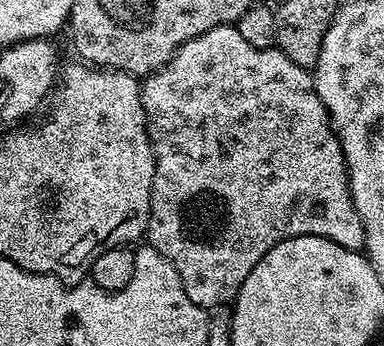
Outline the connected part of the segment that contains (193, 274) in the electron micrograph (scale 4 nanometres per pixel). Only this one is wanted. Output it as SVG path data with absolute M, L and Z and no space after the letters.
M232 24L218 26L186 42L161 69L142 79L141 89L147 135L155 153L151 211L145 238L154 250L169 260L169 264L173 264L173 268L177 268L177 276L181 276L181 285L193 304L211 312L234 303L241 284L245 284L245 276L257 268L261 256L265 256L269 248L281 244L281 240L289 240L293 236L321 236L325 240L333 240L333 244L341 244L341 248L364 249L363 224L353 204L343 149L331 126L325 104L321 104L321 96L317 96L315 79L308 67L293 64L293 60L289 60L289 56L282 54L278 48L253 48L253 44L241 36L238 25Z

